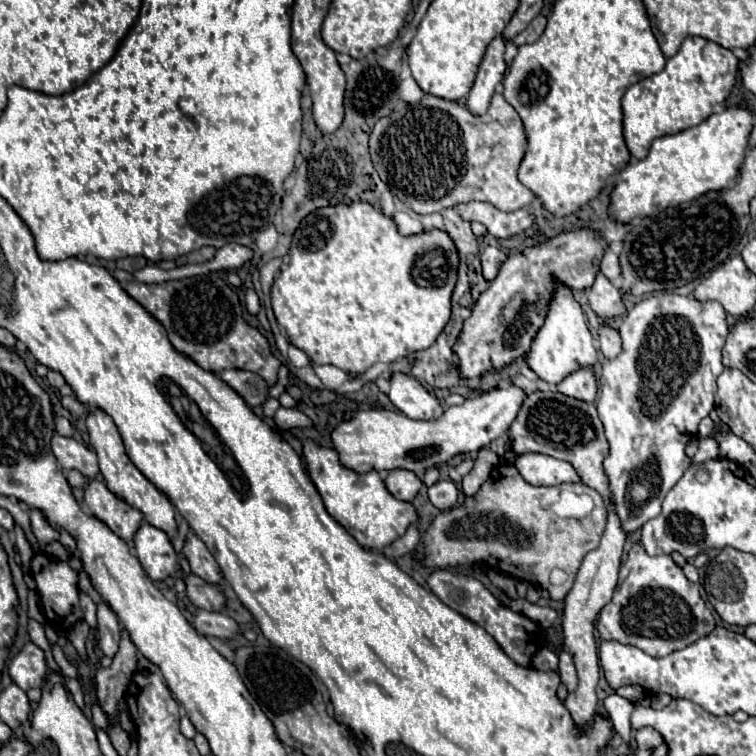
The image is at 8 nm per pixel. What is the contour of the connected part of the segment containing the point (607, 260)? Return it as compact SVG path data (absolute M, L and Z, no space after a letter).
M608 248L602 256L602 262L600 262L600 272L616 286L620 288L622 286L622 274L620 274L620 264L618 264L618 256Z

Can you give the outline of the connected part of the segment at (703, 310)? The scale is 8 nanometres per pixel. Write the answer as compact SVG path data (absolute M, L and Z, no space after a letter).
M650 296L638 302L622 320L622 352L614 360L604 360L600 376L600 396L596 402L600 420L610 442L610 454L604 470L610 478L612 500L622 520L622 528L630 534L646 520L658 516L662 500L690 466L684 454L690 442L688 430L696 430L702 418L714 410L716 380L724 370L722 346L728 334L726 312L718 302L698 302L692 296Z

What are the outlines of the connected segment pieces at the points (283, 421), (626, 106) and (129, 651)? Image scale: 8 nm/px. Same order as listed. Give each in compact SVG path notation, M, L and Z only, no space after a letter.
M280 407L274 416L278 428L289 430L296 427L314 427L312 421L295 408Z
M688 36L680 50L676 52L676 56L668 58L666 60L666 68L660 72L660 74L654 74L654 76L648 76L636 84L632 84L624 98L622 98L622 112L624 112L624 140L626 140L626 146L630 150L630 154L634 158L644 158L648 154L648 148L652 144L652 140L656 140L658 136L666 136L666 134L678 134L686 128L692 128L692 126L698 126L702 124L708 116L712 116L722 104L724 100L728 98L734 82L736 82L736 74L738 74L738 58L718 46L716 42L710 42L706 38L700 38L700 36Z
M122 630L120 650L112 668L96 668L96 684L98 684L98 702L106 714L116 712L116 704L124 698L126 688L136 672L136 646L130 642L126 630Z

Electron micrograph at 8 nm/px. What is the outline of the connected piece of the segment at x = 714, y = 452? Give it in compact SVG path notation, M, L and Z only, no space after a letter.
M714 436L708 438L698 438L698 452L694 456L694 462L704 462L708 458L718 458L718 440L714 440Z

